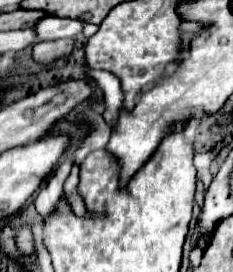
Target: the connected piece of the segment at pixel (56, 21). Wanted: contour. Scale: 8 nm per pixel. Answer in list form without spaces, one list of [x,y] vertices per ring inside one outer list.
[[[44,17],[36,23],[36,33],[42,41],[46,39],[68,39],[82,33],[82,21],[78,19],[60,19],[60,17]]]

